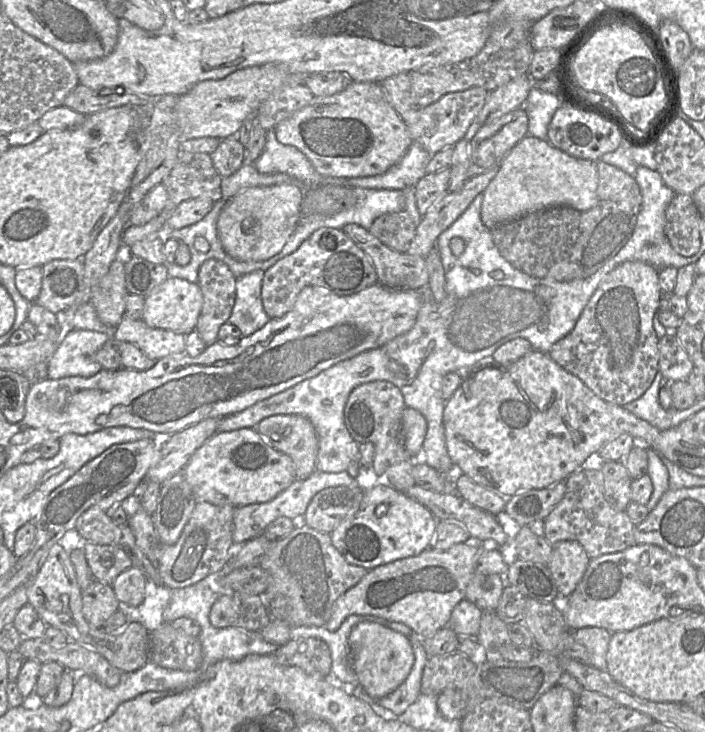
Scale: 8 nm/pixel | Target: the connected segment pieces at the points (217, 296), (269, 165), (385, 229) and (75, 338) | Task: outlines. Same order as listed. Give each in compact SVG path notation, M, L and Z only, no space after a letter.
M206 260L198 272L203 305L195 330L206 345L218 339L220 327L232 313L236 300L237 278L222 261Z
M272 129L266 132L264 150L254 166L262 174L287 174L309 187L317 186L324 177L299 149L280 143Z
M406 211L386 213L376 218L369 232L387 247L407 252L414 239L416 226Z
M68 331L49 360L47 378L56 380L70 376L92 377L102 370L96 361L97 351L111 336L97 331Z

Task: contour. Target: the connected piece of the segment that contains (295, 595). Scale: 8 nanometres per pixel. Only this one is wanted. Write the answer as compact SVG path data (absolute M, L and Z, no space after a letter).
M299 523L289 534L285 535L282 538L272 540L269 548L264 553L258 564L270 575L270 583L267 589L261 594L264 603L268 609L268 603L277 595L284 595L288 600L288 615L287 623L291 626L325 626L326 623L330 620L333 612L333 605L336 600L351 587L355 586L369 571L362 566L353 565L342 556L342 554L333 546L330 533L325 533L317 531L304 523Z

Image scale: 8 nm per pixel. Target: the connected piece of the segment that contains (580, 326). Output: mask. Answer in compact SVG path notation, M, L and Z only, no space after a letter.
M639 261L617 266L600 282L573 330L557 341L548 353L555 363L579 378L596 396L608 403L623 407L640 398L659 372L659 338L653 327L653 317L662 293L658 272L650 264Z

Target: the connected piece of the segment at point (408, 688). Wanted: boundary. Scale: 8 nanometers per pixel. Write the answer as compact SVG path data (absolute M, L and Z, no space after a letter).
M416 635L409 636L414 663L406 679L390 694L376 699L382 707L398 715L403 713L420 694L421 678L428 655L424 649L422 639Z

